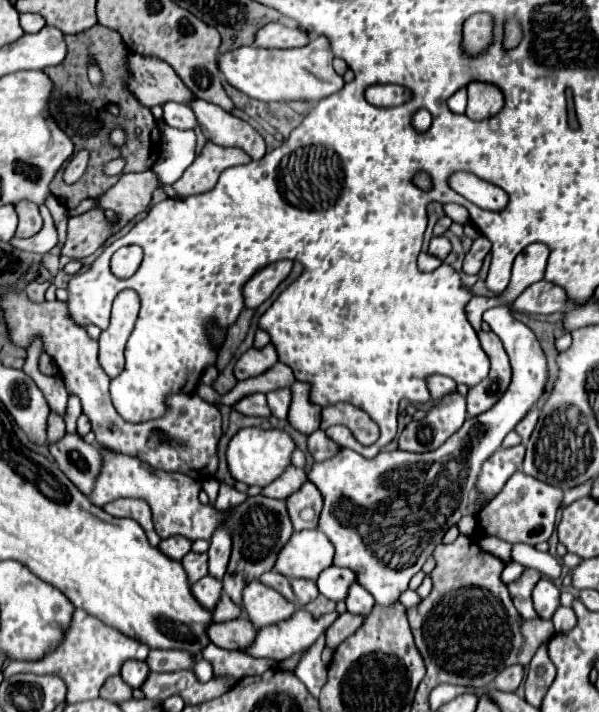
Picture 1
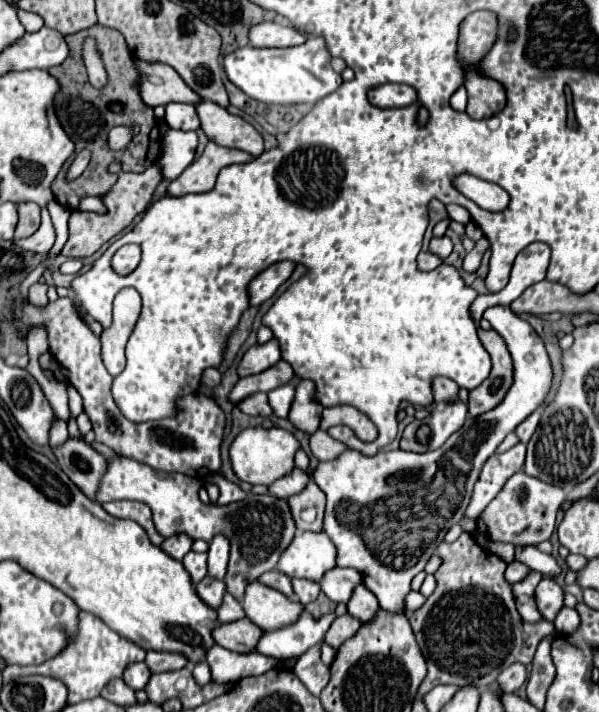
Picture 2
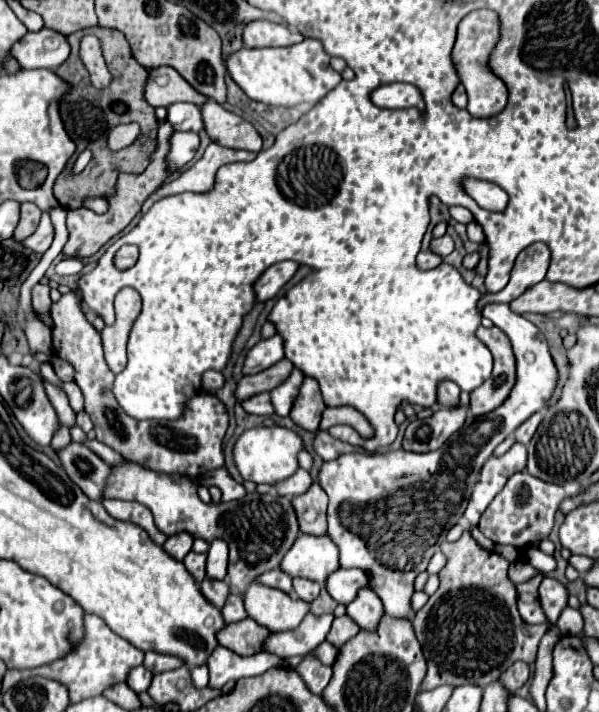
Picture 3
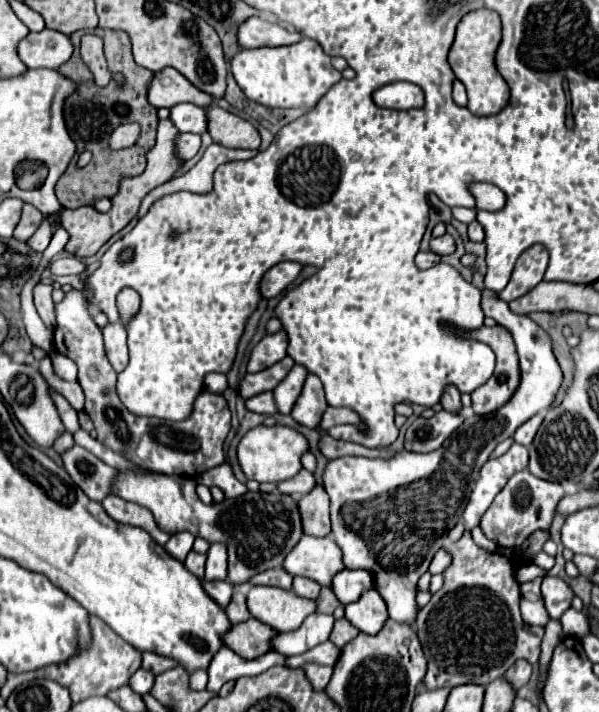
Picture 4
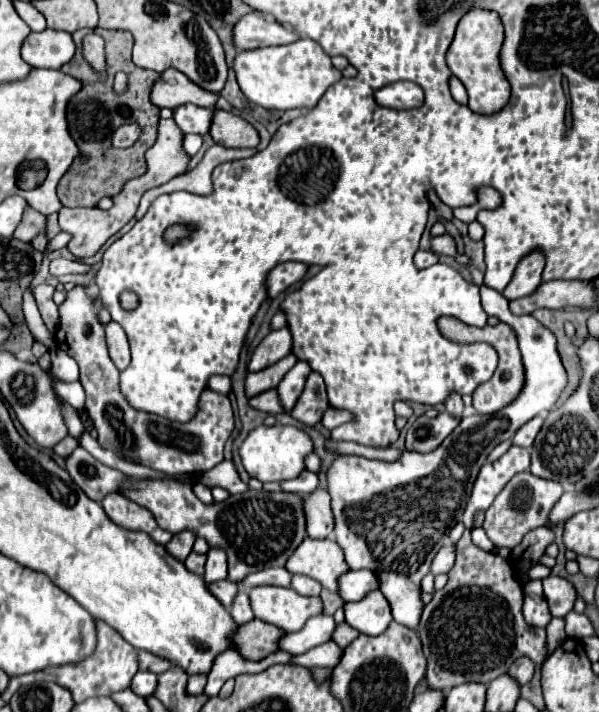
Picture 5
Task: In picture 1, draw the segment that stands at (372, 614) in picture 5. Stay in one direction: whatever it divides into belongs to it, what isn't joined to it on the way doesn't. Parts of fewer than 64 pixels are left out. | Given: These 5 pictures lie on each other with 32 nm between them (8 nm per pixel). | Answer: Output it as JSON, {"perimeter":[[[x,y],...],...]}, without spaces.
{"perimeter":[[[352,584],[346,594],[346,606],[348,606],[348,612],[352,612],[352,614],[368,616],[368,612],[372,612],[374,598],[368,590],[360,588],[360,584]]]}

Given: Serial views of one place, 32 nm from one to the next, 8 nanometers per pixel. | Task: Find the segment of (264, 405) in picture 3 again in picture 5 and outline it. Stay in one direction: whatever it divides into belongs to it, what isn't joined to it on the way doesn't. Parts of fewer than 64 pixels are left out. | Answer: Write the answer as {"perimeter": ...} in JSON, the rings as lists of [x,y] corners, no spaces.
{"perimeter":[[[266,390],[266,392],[250,398],[248,404],[250,404],[254,410],[268,412],[268,414],[278,414],[278,412],[282,412],[280,400],[276,400],[276,390]]]}

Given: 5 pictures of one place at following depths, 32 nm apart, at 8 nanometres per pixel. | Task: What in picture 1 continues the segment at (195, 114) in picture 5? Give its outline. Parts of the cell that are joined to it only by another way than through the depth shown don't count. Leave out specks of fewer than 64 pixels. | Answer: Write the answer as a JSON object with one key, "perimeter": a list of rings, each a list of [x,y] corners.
{"perimeter":[[[166,102],[162,104],[162,118],[166,124],[180,128],[180,130],[192,130],[196,126],[196,116],[188,108],[188,104],[178,104],[178,102]]]}

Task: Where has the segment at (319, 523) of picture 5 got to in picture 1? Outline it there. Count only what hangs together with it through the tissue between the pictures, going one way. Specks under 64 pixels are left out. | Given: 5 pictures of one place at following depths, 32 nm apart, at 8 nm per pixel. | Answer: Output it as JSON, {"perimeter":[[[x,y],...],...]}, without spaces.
{"perimeter":[[[304,482],[300,490],[286,498],[286,508],[294,530],[316,528],[316,520],[322,508],[322,496],[312,482]]]}

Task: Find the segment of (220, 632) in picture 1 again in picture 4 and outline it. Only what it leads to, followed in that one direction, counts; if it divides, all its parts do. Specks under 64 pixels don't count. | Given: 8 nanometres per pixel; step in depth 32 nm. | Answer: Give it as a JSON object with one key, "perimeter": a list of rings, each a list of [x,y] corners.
{"perimeter":[[[248,618],[246,622],[232,624],[232,628],[222,636],[224,646],[240,654],[242,658],[256,658],[268,652],[268,640],[276,634],[276,630],[260,624],[258,620]]]}

